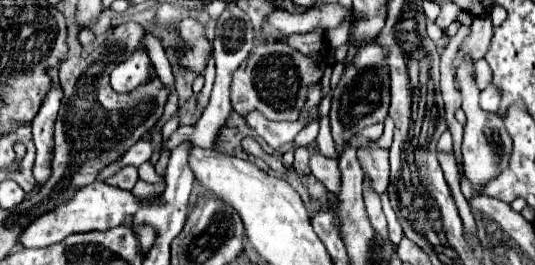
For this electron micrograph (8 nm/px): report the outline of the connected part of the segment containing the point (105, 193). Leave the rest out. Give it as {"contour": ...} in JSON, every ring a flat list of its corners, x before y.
{"contour":[[94,181,88,187,80,187,80,191,76,191,76,195,72,195,72,199,68,199,68,203,54,207,52,211,40,215,40,219,34,219,28,225,28,231,24,231,24,235,20,235,18,243,22,247,48,247,52,243,60,243,62,239,66,239,68,235,74,233,86,233,86,231,94,231,94,229,108,229,108,227,116,227,122,225,122,221,128,215,134,215,140,207,150,205,152,201,138,201,130,191,118,189,118,187,110,187,102,181]]}

